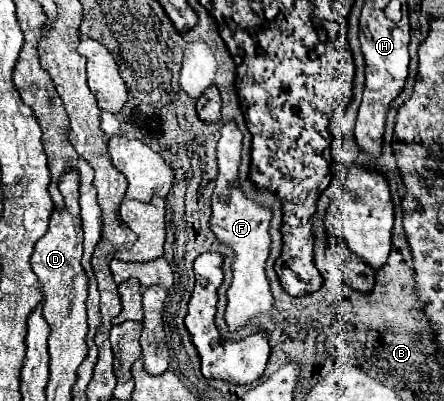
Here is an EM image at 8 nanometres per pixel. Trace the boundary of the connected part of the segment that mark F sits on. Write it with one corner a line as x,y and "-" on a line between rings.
230,121
220,129
220,141
216,147
216,157
218,157
218,177
216,177
216,187
212,193
212,219
210,219
210,229
216,235
216,239
230,247
234,251
234,261
232,261
232,283
230,289
226,291
228,303
226,303
226,323
228,331
236,333
244,329
254,317
260,315
270,315
274,309
274,299
270,293
270,285
264,273
264,263
270,253
270,235
268,235
268,225
270,225
270,209
264,209
262,205
256,205
254,201
246,199
242,191
238,189
238,165
240,165
240,149
242,149
242,133
238,131
236,123

